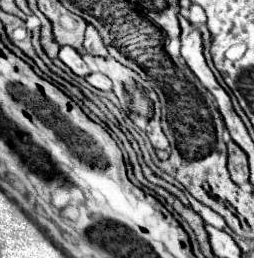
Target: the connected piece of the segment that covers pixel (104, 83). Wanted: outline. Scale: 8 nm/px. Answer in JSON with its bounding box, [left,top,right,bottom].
[86,72,112,92]

